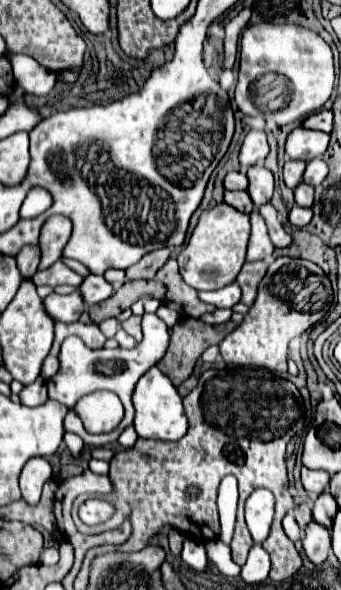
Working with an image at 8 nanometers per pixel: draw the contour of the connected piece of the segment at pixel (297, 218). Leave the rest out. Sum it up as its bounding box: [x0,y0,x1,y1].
[289,206,311,228]

